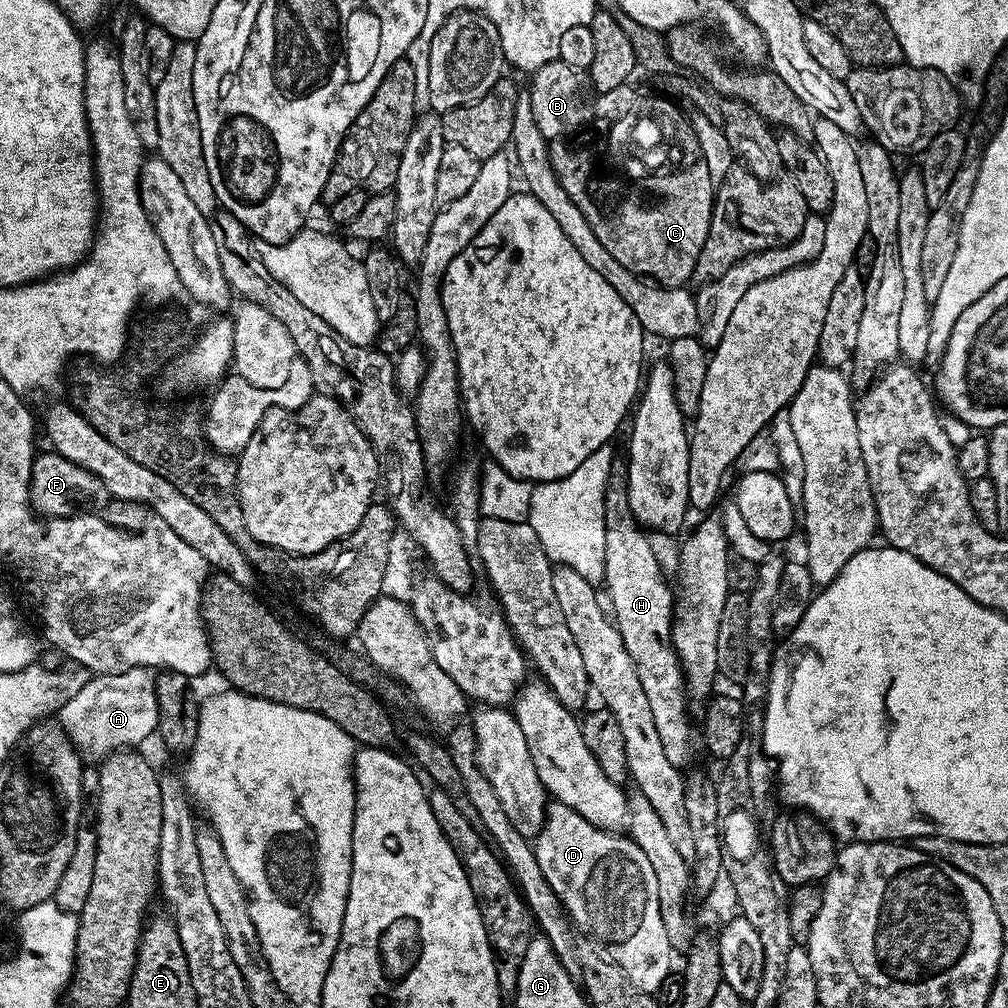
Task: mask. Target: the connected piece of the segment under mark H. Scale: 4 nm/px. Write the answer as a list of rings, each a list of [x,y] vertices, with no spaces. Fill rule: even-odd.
[[[620,458],[613,459],[606,482],[604,521],[606,562],[602,588],[608,591],[610,616],[618,634],[622,634],[626,654],[630,654],[638,670],[638,682],[650,702],[654,727],[658,730],[662,748],[666,750],[666,758],[670,758],[676,768],[683,769],[684,763],[692,756],[692,743],[695,740],[697,743],[698,732],[692,729],[692,720],[688,717],[690,700],[684,686],[684,670],[680,667],[676,647],[672,644],[674,588],[668,585],[669,577],[660,569],[648,536],[634,518],[634,510],[630,510],[628,466]]]

